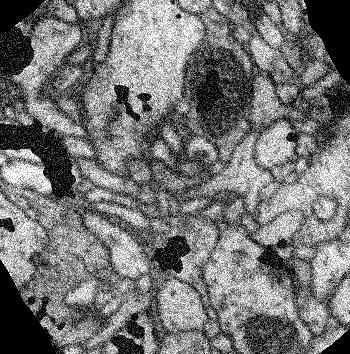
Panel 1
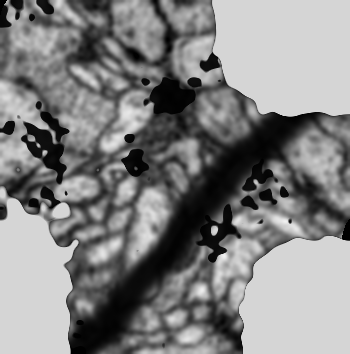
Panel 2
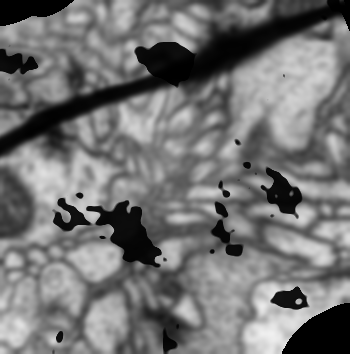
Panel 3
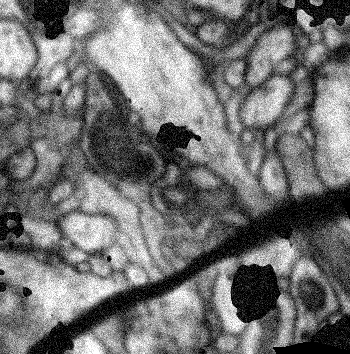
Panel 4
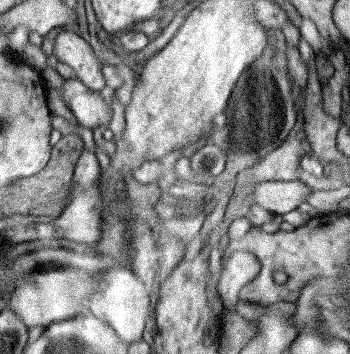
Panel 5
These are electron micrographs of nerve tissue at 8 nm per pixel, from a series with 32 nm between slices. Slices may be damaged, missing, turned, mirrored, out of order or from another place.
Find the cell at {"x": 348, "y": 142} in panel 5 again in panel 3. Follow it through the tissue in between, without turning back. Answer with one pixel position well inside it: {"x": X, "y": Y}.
{"x": 153, "y": 14}

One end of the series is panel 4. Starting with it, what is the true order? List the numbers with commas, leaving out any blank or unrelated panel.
4, 5, 2, 1, 3

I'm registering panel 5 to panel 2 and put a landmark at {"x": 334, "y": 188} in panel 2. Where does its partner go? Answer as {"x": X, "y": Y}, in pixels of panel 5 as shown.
{"x": 342, "y": 232}

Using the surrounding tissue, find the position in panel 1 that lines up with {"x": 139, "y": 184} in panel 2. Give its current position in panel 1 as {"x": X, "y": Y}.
{"x": 103, "y": 175}

